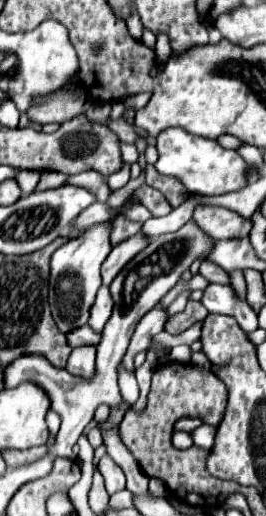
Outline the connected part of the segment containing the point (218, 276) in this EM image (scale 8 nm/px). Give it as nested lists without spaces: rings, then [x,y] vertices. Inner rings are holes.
[[[203,261],[203,263],[201,263],[199,275],[203,275],[209,283],[221,283],[221,285],[227,285],[227,283],[229,283],[227,271],[223,271],[219,265],[215,265],[215,263],[211,263],[211,261]]]

